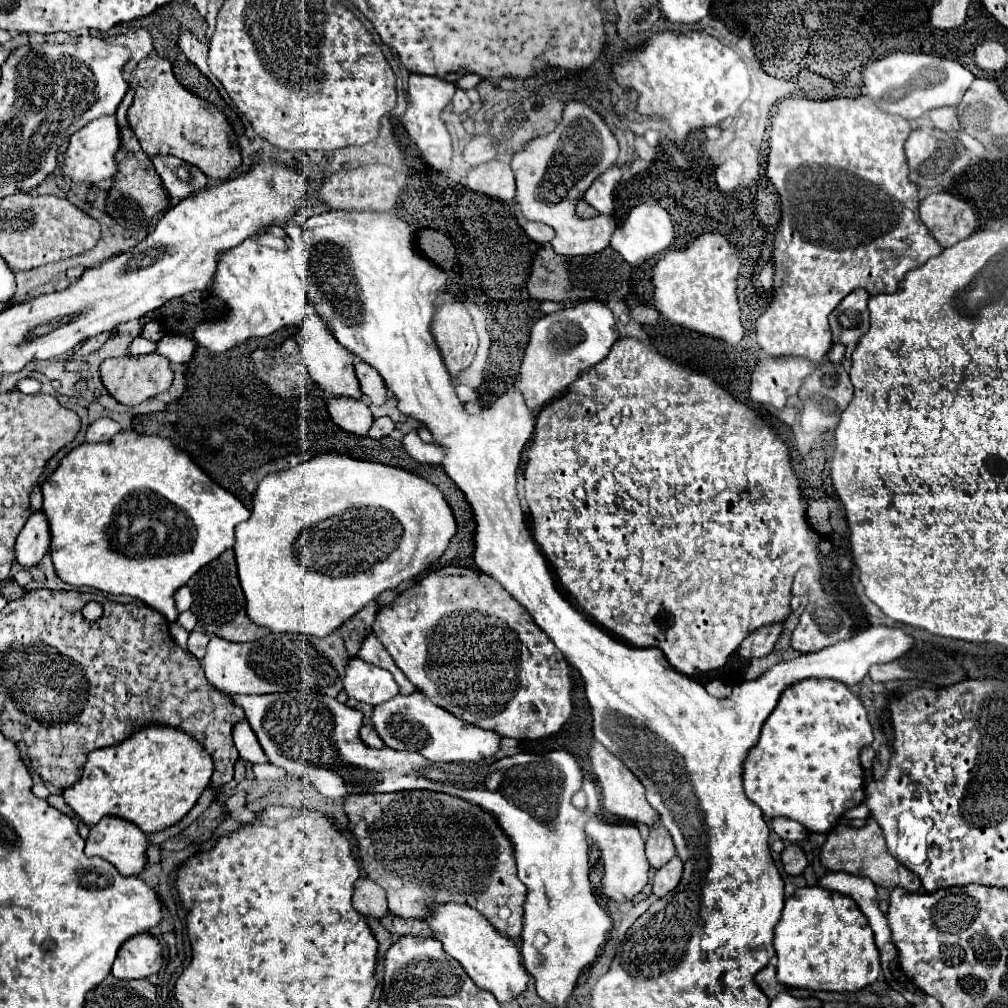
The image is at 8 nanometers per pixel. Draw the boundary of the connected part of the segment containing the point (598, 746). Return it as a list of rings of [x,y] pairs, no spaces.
[[[601,742],[591,744],[589,758],[591,758],[595,778],[601,786],[605,810],[615,814],[615,816],[621,816],[621,818],[627,818],[627,820],[633,820],[633,822],[643,822],[643,824],[651,826],[653,820],[655,820],[655,810],[645,800],[645,788],[643,788],[643,784],[639,784],[635,774],[631,770],[627,770],[627,766],[623,766],[623,762],[619,758],[615,758],[615,754],[611,754]]]

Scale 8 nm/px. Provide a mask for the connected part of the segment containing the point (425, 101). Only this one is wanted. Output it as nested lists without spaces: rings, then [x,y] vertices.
[[[411,74],[409,76],[409,88],[407,88],[407,110],[401,118],[409,138],[417,144],[419,152],[427,160],[429,166],[433,166],[439,172],[445,172],[451,164],[451,136],[441,120],[443,108],[453,100],[455,84],[445,82],[435,76],[423,76],[423,74]]]

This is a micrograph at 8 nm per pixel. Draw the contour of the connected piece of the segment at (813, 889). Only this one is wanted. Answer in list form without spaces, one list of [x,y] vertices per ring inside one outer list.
[[[805,886],[797,888],[791,898],[787,898],[783,916],[775,926],[775,950],[777,950],[777,980],[789,988],[807,988],[807,990],[833,990],[833,992],[857,992],[865,986],[871,986],[879,974],[879,952],[873,942],[873,930],[867,924],[867,918],[859,910],[853,898],[825,890],[823,886]]]

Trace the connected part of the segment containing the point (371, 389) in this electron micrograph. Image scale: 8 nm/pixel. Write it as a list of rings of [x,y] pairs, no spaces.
[[[357,362],[355,364],[355,374],[357,374],[357,380],[361,384],[361,392],[367,396],[367,400],[375,406],[381,406],[387,402],[387,386],[381,378],[381,374],[365,364],[365,362]]]

